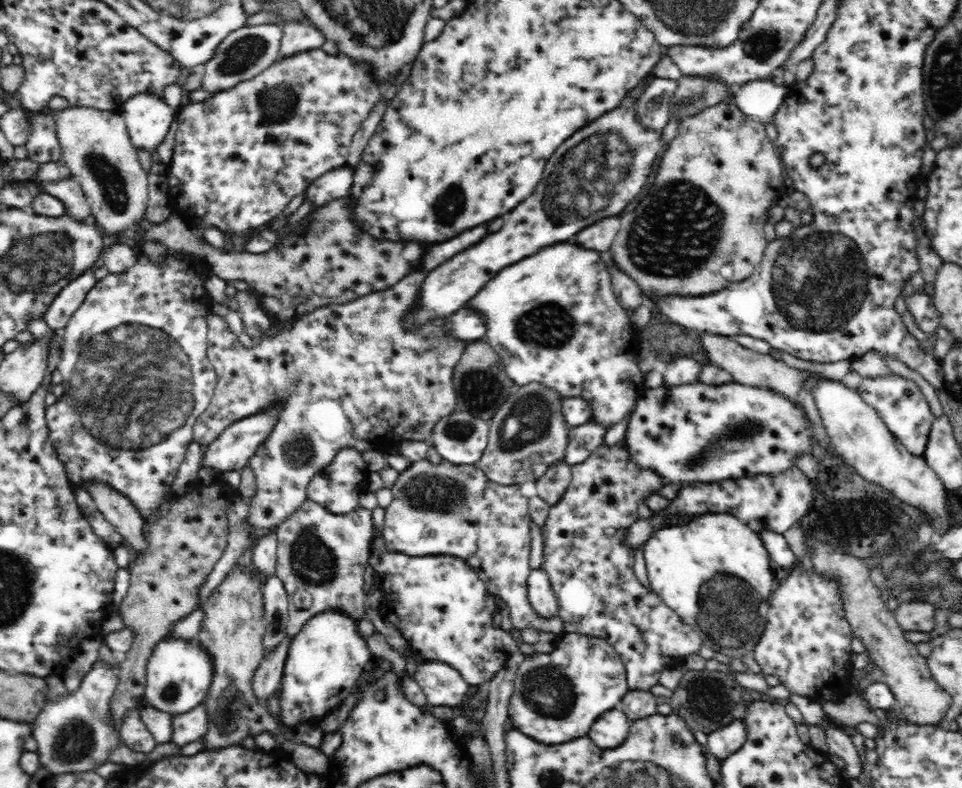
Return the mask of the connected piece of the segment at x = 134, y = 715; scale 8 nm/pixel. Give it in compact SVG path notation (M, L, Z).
M138 707L123 716L118 731L123 743L134 752L152 752L158 745L148 727L140 719Z

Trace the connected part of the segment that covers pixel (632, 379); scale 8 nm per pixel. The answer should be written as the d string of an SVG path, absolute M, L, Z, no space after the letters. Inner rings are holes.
M574 240L560 242L560 244L554 244L554 246L546 246L546 250L540 250L534 256L523 258L522 262L515 262L510 266L506 266L506 270L500 270L490 282L486 282L486 286L482 286L482 290L472 300L468 300L466 307L478 311L486 319L487 332L483 340L492 346L492 349L499 355L499 358L502 358L505 372L508 373L508 376L515 384L522 384L524 386L524 384L530 384L529 382L540 382L547 388L556 390L563 399L584 398L592 406L591 420L604 425L606 428L620 422L633 410L637 400L646 392L645 374L640 371L637 362L642 349L642 346L638 344L639 336L637 330L631 323L627 310L623 308L619 303L617 295L614 294L610 269L606 265L603 254L596 251L596 249L582 247L582 245L578 245Z

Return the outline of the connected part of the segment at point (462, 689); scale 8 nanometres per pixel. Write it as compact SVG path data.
M420 662L412 677L422 687L429 705L456 708L469 693L463 676L445 662Z

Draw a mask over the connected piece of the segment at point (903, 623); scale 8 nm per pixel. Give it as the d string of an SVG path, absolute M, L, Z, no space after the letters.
M906 602L896 608L894 615L899 627L906 632L927 632L934 628L936 608L928 602Z

